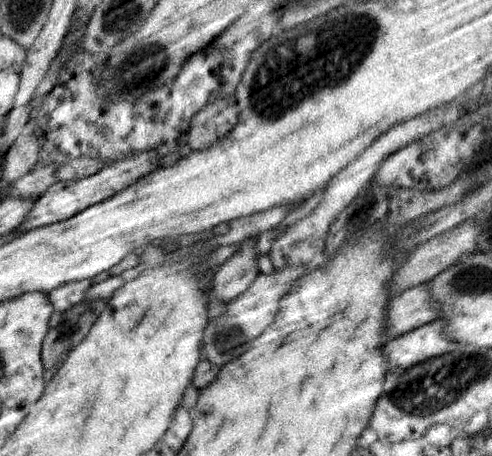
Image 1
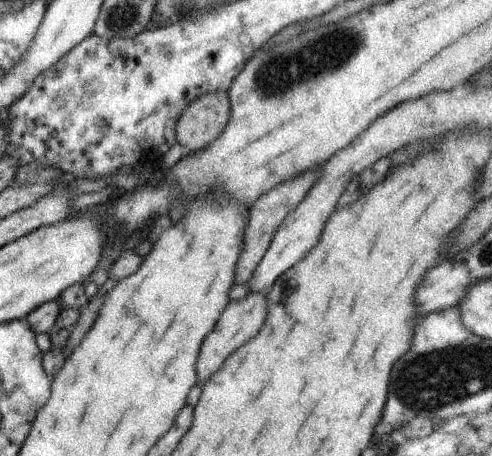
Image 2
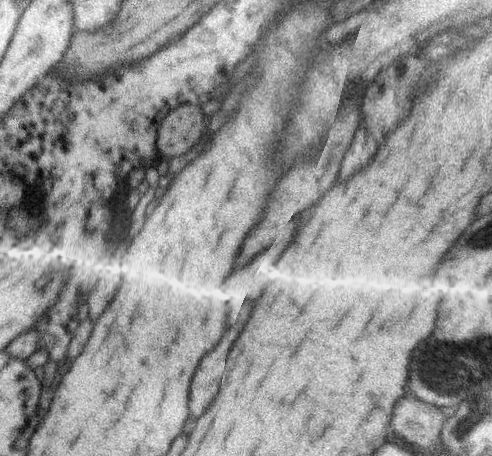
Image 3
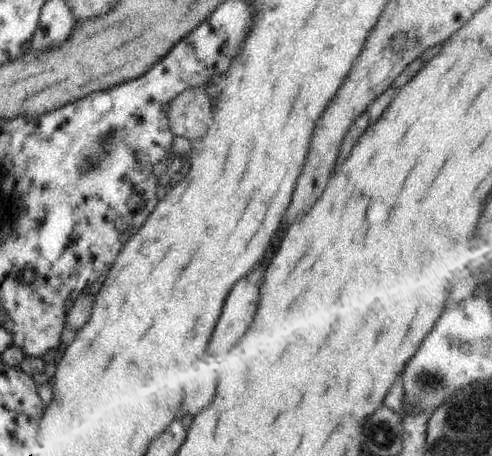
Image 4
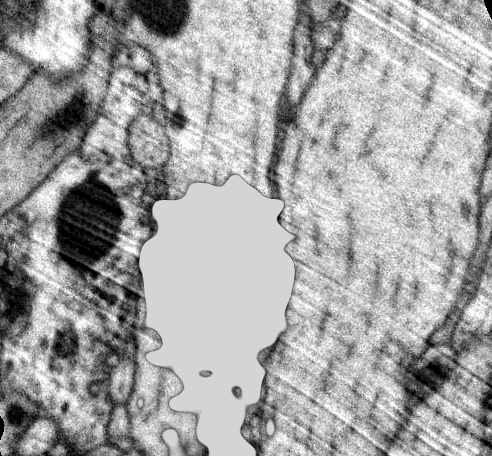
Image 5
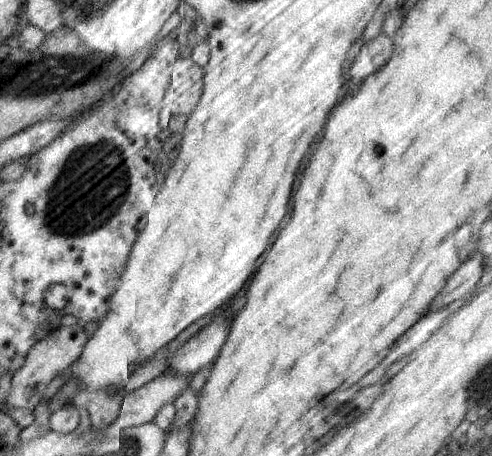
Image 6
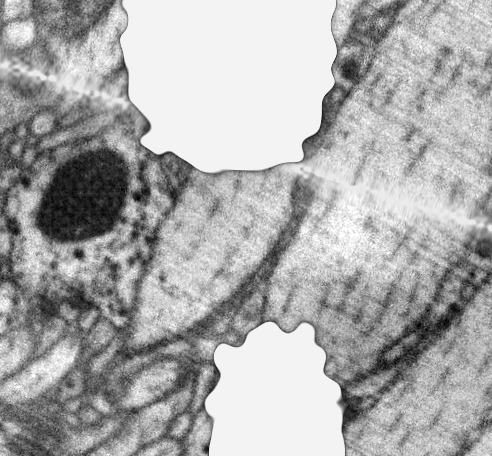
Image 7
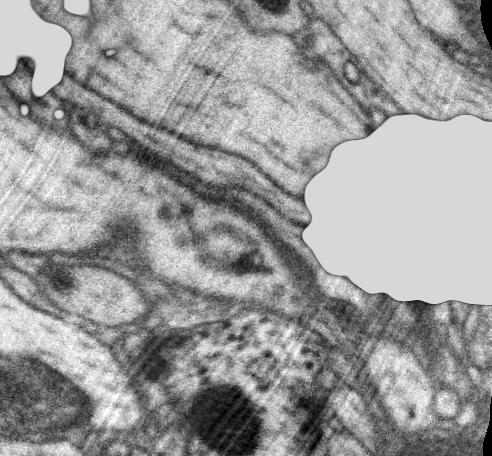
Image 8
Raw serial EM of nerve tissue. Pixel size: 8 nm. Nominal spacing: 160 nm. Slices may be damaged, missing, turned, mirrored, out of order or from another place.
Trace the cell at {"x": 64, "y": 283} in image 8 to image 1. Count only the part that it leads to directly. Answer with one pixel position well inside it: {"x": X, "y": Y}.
{"x": 212, "y": 125}

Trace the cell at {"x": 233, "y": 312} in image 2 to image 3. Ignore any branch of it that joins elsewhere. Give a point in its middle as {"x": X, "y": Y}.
{"x": 210, "y": 371}

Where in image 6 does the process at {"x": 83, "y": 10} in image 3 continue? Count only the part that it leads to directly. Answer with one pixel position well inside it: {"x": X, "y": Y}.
{"x": 41, "y": 9}

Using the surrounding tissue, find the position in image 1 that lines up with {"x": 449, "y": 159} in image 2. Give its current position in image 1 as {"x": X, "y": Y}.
{"x": 449, "y": 166}

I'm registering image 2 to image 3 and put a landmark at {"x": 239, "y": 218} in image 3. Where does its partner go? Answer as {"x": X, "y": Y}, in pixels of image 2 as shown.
{"x": 259, "y": 200}

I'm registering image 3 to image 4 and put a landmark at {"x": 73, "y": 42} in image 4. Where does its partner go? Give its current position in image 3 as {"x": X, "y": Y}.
{"x": 55, "y": 50}

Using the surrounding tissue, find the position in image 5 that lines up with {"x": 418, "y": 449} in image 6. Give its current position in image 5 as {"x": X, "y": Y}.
{"x": 481, "y": 390}

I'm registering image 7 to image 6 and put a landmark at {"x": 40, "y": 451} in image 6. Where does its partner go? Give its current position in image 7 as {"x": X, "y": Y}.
{"x": 48, "y": 442}

